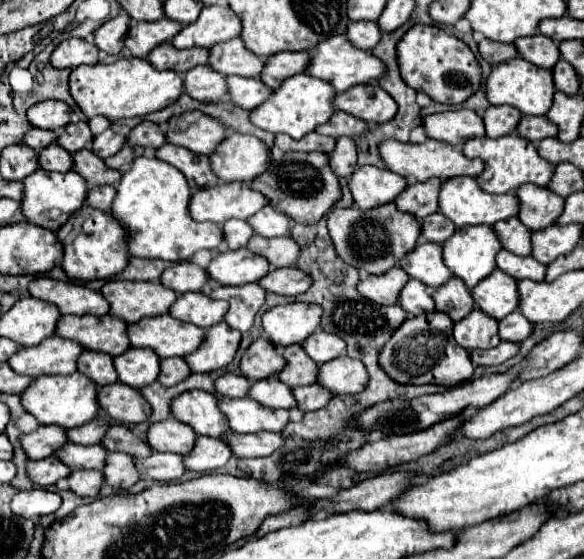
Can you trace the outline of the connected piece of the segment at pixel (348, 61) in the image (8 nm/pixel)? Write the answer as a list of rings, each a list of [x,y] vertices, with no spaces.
[[[335,35],[317,43],[315,53],[311,51],[311,61],[305,73],[327,81],[329,85],[333,85],[337,93],[341,93],[357,83],[369,83],[369,81],[379,79],[385,73],[385,65],[379,63],[379,59],[373,57],[371,51],[359,51],[357,47],[353,47],[345,35]]]

